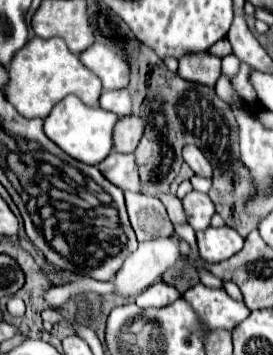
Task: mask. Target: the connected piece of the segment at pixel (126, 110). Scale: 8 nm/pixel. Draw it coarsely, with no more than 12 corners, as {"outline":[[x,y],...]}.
{"outline":[[126,90],[102,92],[100,108],[118,118],[130,114]]}

